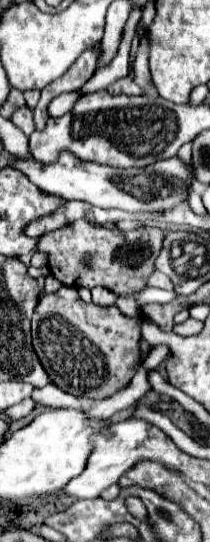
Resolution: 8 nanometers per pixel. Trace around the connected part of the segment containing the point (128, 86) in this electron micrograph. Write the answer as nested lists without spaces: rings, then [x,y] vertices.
[[[117,80],[107,88],[107,92],[111,92],[111,94],[127,94],[127,96],[143,96],[143,94],[147,94],[133,80]]]

